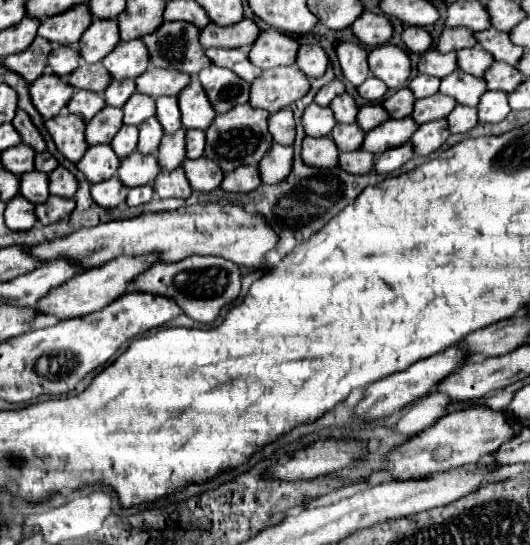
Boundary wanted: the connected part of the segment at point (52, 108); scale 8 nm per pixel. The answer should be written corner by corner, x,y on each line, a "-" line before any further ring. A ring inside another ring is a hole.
42,74
36,82
30,84
32,102
44,120
54,118
68,104
72,94
72,86
58,74

